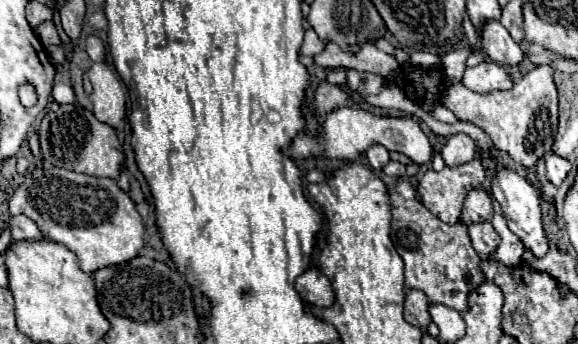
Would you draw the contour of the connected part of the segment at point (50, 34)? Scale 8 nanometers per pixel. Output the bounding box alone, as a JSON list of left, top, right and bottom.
[36,20,60,46]

